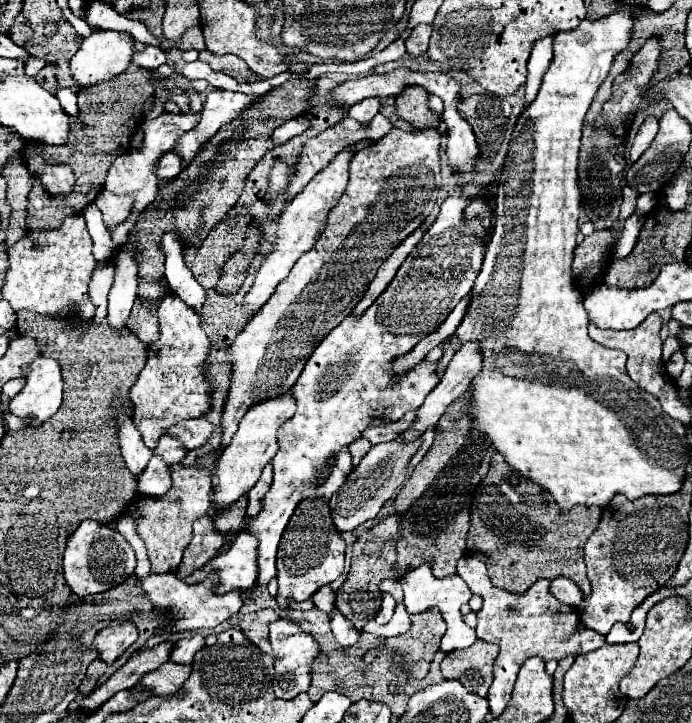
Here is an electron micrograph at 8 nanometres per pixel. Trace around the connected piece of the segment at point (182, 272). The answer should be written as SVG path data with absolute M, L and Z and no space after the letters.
M166 233L160 243L164 255L166 255L166 281L170 289L182 297L182 301L192 307L200 309L204 303L204 287L194 279L190 269L184 265L182 245L176 237L176 233Z

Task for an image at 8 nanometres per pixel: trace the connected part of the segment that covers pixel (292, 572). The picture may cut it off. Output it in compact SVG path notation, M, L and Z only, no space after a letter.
M322 497L302 499L294 509L294 515L290 517L278 545L278 559L276 559L278 603L286 607L286 597L304 601L318 587L338 579L344 569L344 549L346 549L346 541L342 539L340 531L332 521L328 503Z

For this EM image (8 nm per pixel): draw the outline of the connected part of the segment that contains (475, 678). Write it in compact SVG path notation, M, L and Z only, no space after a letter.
M476 639L476 643L468 649L448 653L440 663L440 671L446 679L460 681L470 693L488 697L488 687L492 683L492 663L496 655L498 645Z

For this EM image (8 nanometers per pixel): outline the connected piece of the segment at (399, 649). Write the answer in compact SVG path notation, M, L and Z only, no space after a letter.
M436 609L410 615L410 619L412 625L406 633L386 639L386 649L402 657L400 667L408 679L424 679L430 661L440 647L440 637L446 631L446 621Z

